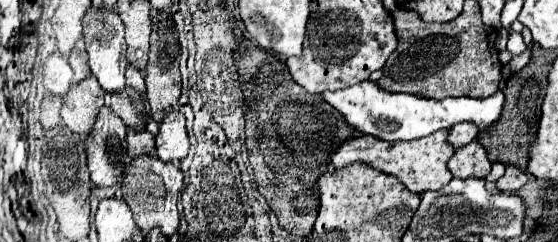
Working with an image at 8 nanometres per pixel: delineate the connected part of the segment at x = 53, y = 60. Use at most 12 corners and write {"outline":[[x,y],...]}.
{"outline":[[60,52],[44,62],[44,88],[64,96],[72,68]]}

